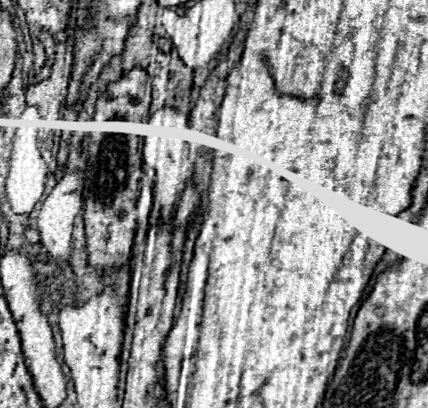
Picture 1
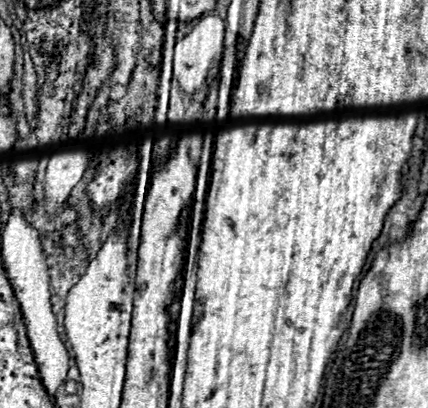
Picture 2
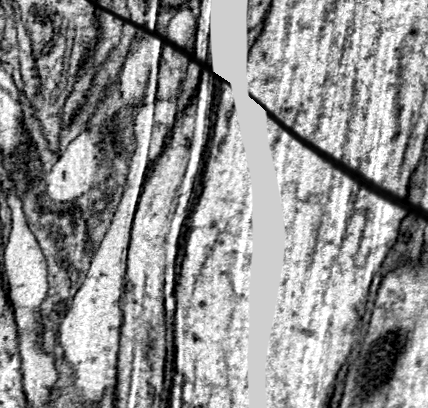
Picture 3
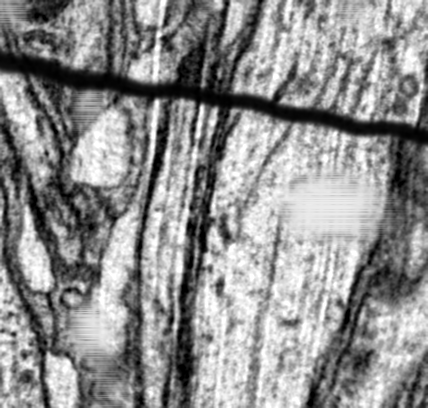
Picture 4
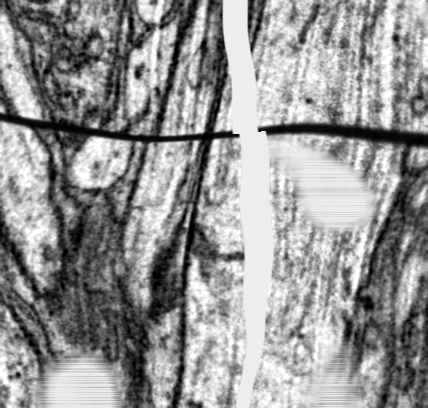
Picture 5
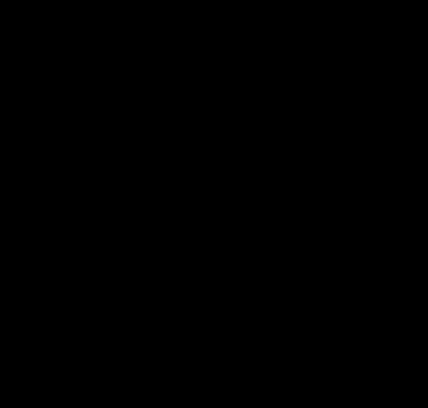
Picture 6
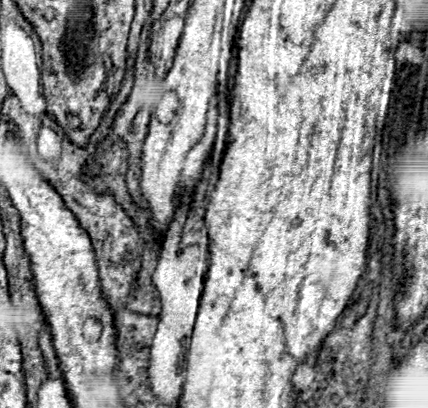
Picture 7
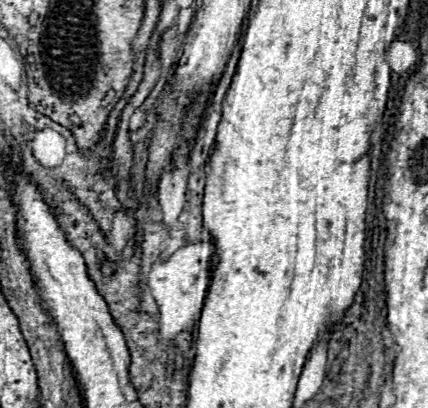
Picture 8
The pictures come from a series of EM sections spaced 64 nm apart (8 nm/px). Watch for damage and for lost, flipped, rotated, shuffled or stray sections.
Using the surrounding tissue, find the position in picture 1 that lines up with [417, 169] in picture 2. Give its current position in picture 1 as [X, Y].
[420, 181]

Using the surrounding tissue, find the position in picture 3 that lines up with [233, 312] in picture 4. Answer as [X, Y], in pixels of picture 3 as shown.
[222, 320]

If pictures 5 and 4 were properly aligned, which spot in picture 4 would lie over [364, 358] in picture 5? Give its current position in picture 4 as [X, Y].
[357, 344]

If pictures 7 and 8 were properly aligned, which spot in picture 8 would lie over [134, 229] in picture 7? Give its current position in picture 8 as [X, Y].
[123, 237]

